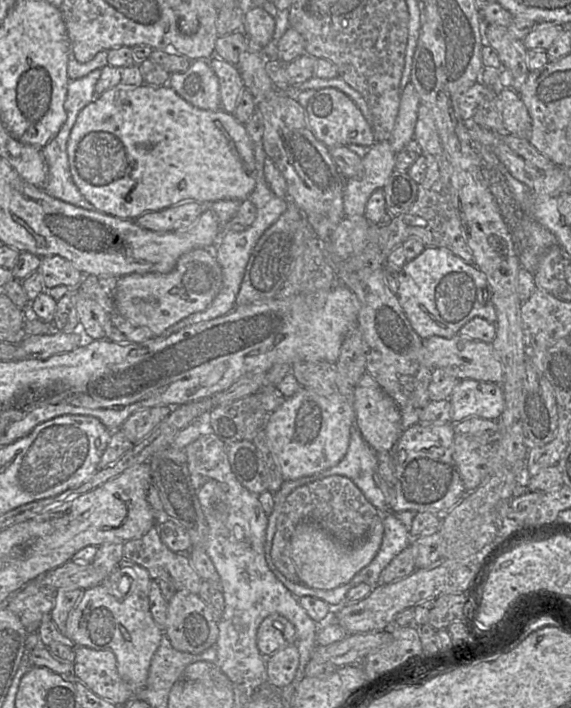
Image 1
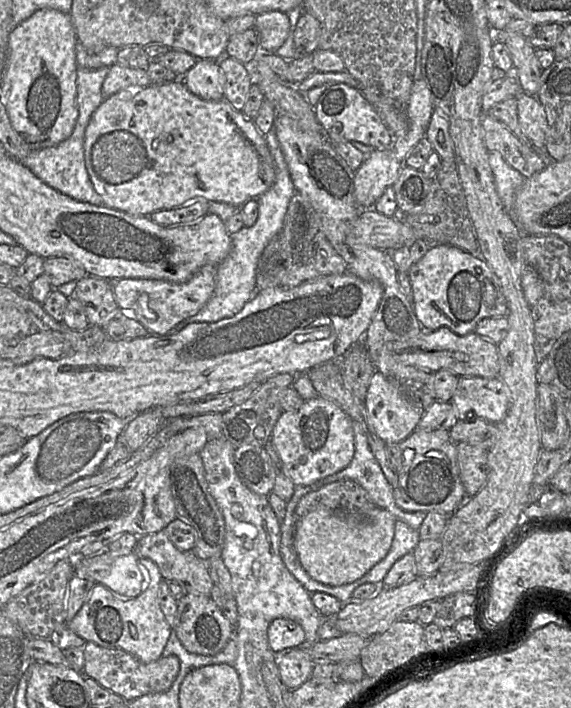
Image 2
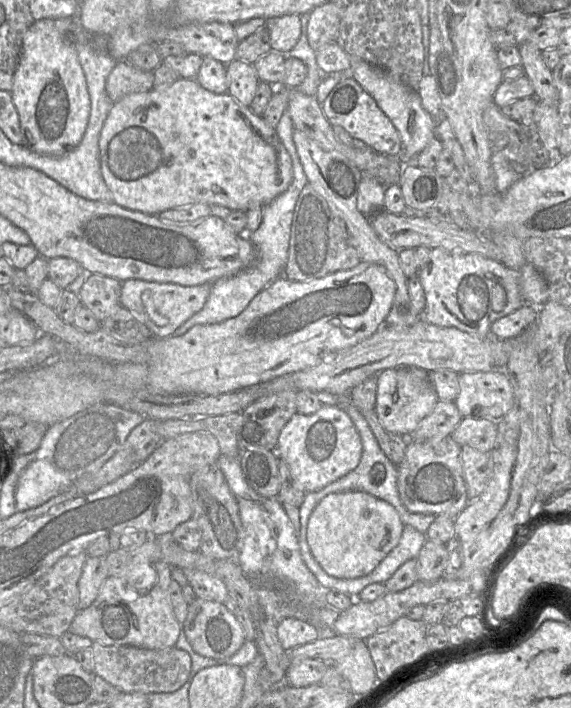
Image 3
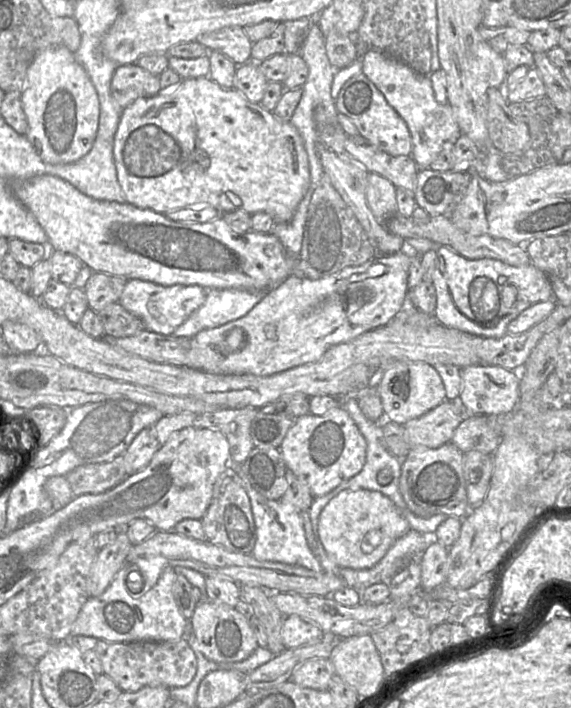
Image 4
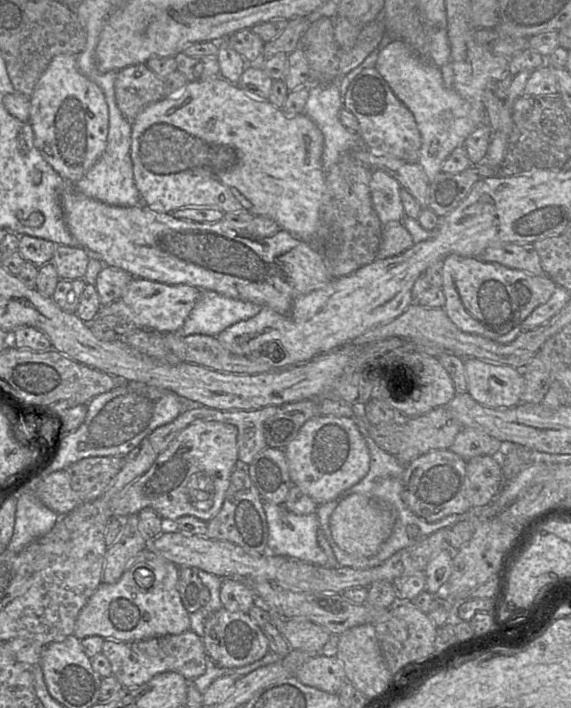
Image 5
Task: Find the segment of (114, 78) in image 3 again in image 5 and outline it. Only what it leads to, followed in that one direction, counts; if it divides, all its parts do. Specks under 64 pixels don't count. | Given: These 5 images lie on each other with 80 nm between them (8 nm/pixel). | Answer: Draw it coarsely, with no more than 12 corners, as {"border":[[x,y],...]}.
{"border":[[146,64],[119,70],[114,89],[130,123],[165,97],[164,81]]}

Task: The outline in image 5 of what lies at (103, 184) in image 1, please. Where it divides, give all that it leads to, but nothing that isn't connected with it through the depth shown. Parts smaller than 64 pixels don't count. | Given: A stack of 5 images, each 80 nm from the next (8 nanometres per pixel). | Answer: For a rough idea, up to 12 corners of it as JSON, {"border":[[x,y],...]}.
{"border":[[218,76],[131,123],[142,205],[306,242],[326,191],[303,113]]}

